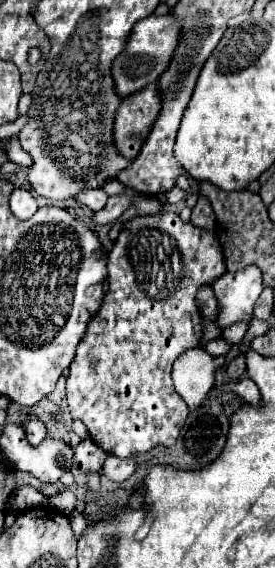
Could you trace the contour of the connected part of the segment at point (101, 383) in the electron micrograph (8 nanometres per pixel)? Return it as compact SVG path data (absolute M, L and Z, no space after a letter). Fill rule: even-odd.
M161 211L157 215L145 215L145 217L133 217L127 221L127 229L123 229L115 241L115 247L109 251L109 263L107 263L107 271L109 271L109 289L105 295L105 301L99 309L99 315L89 323L89 331L83 337L83 341L77 347L77 355L75 361L69 367L69 377L67 377L67 403L69 403L69 411L73 419L79 419L85 423L91 439L105 451L109 451L115 457L131 457L135 453L145 453L157 445L175 445L179 431L189 415L189 407L187 403L181 399L181 395L175 391L173 381L171 381L171 367L173 361L187 349L199 347L201 339L203 339L203 321L201 321L201 313L195 301L197 289L203 285L211 285L215 279L219 279L219 275L225 273L225 257L223 257L223 249L221 243L217 239L217 235L213 231L207 229L197 229L193 227L193 223L185 223L181 221L179 213L171 213L171 211Z

